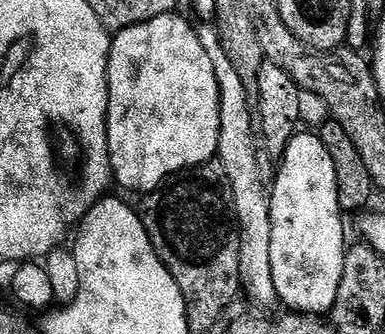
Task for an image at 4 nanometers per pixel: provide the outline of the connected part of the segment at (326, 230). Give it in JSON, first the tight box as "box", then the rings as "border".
{"box":[269,133,347,313],"border":[[[292,133],[285,146],[279,162],[275,180],[269,190],[270,228],[269,262],[274,288],[281,304],[295,312],[312,313],[321,306],[325,310],[335,305],[339,290],[340,278],[343,275],[343,264],[347,260],[347,239],[343,232],[339,189],[336,186],[336,172],[333,170],[333,156],[321,144],[318,133]]]}

